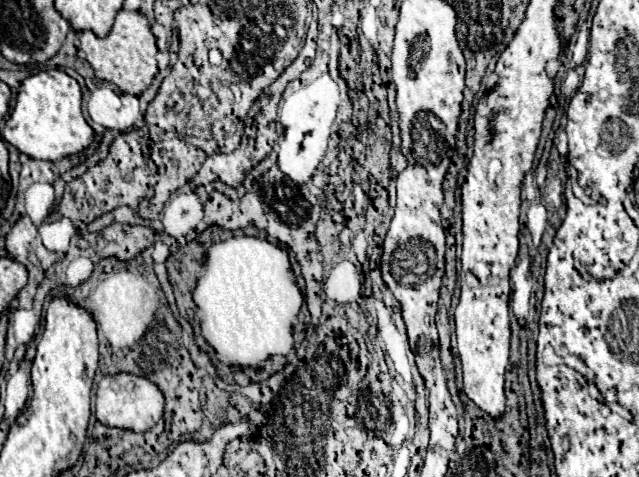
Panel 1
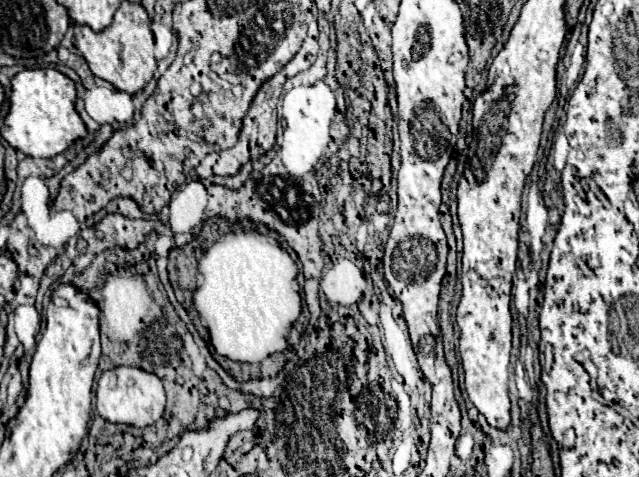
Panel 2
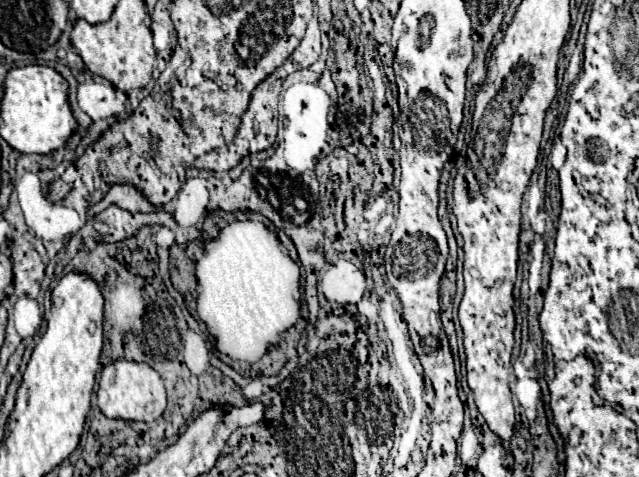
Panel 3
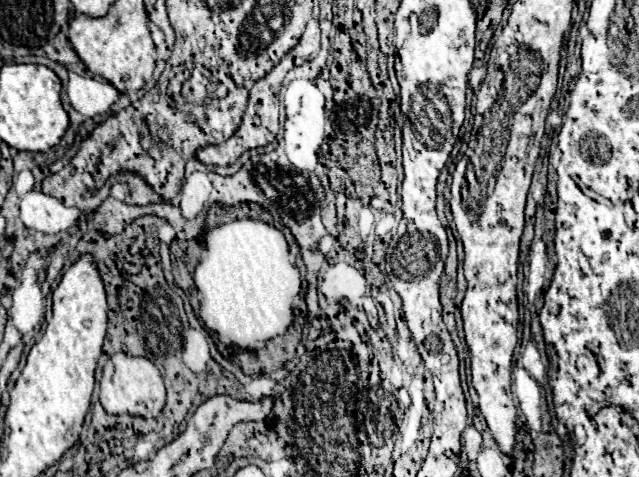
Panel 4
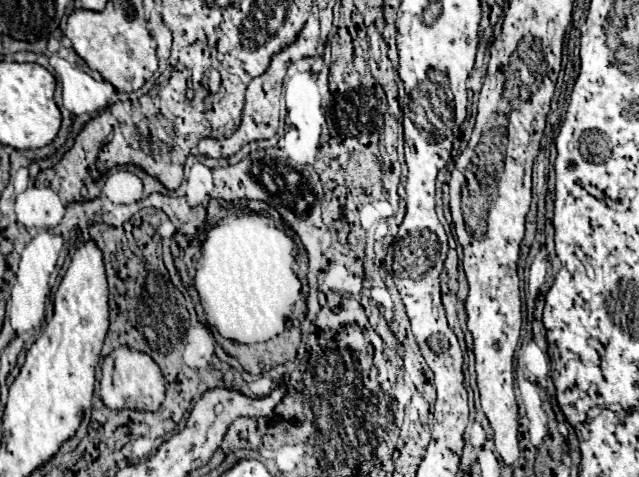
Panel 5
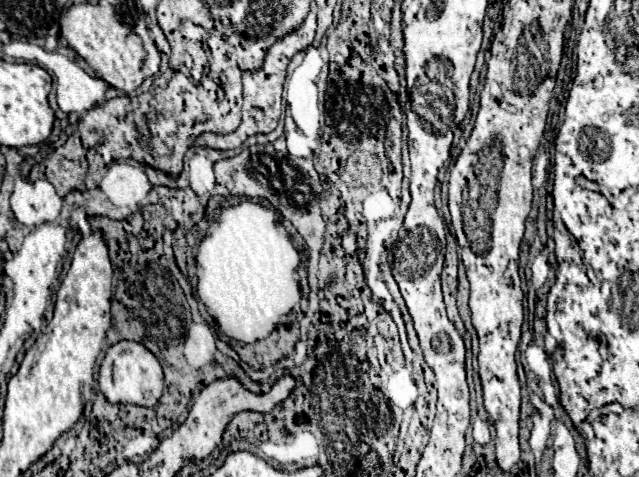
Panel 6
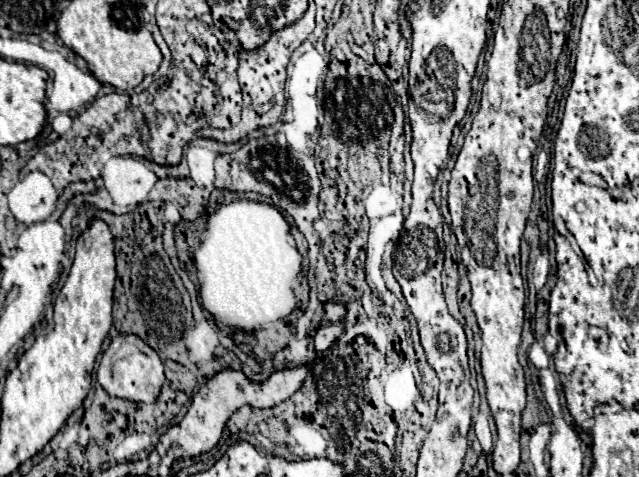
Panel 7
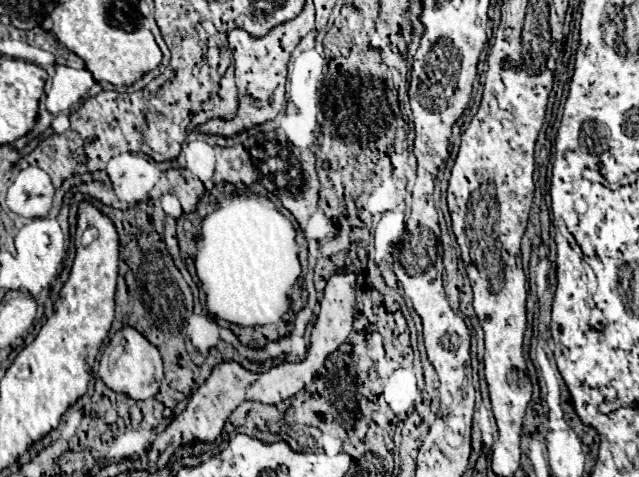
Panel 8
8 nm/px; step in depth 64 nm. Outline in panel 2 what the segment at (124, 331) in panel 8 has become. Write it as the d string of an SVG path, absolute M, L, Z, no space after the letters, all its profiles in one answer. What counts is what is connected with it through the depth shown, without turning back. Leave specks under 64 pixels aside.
M116 366L112 370L102 372L96 388L96 412L108 420L108 422L120 422L120 424L132 424L132 426L148 426L154 424L158 418L162 418L166 406L166 394L162 380L152 374L144 372L142 368L132 366Z

